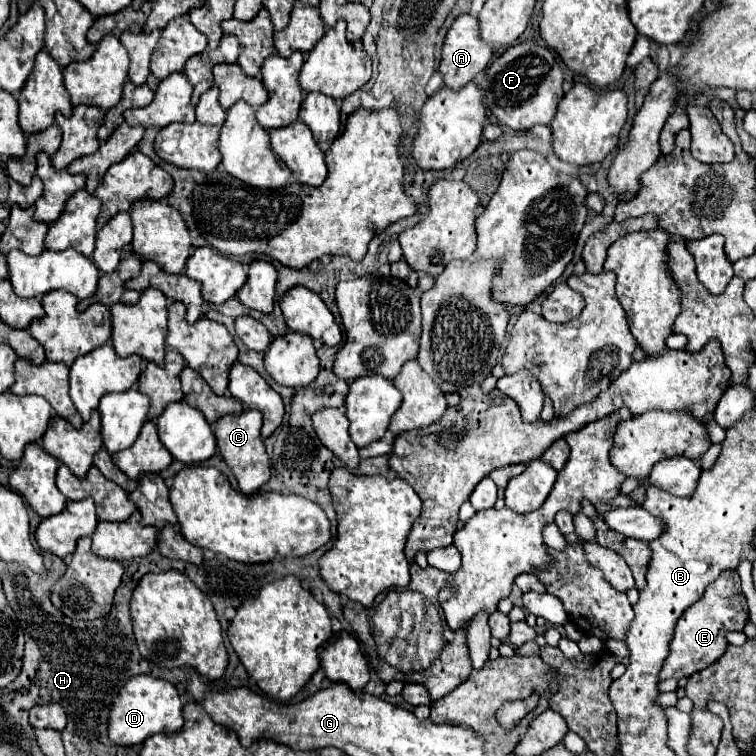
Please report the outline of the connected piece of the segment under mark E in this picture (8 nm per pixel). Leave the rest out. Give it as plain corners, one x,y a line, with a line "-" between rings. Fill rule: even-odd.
723,571
707,589
703,599
693,603
677,621
675,637
671,641
671,653
663,663
659,673
661,679
683,679
689,677
705,665
717,661
727,649
727,631
743,631
745,621
749,619
749,611
741,593
741,581
737,571
-
735,597
735,599
733,599

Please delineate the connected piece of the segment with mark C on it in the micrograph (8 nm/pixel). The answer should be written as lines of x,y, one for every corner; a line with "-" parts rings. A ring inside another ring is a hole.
247,409
239,415
221,417
221,421
215,423
215,431
213,431
217,437
217,449
223,455
229,469
233,471
233,475
239,483
239,489
245,495
257,493
271,477
271,461
267,457
259,429
261,429
261,413
255,409

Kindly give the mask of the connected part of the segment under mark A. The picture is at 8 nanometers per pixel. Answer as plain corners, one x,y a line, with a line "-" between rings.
463,13
453,21
451,29
447,31
447,37
441,47
441,61
439,61
437,71
443,75
443,83
455,91
467,85
477,73
481,73
491,59
493,59
493,47
485,45
485,41
477,37
477,19

